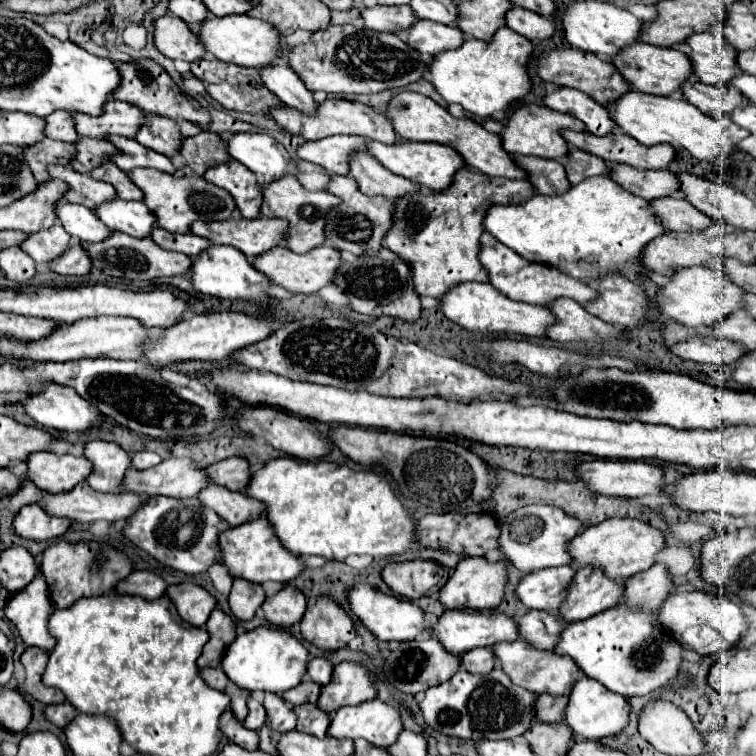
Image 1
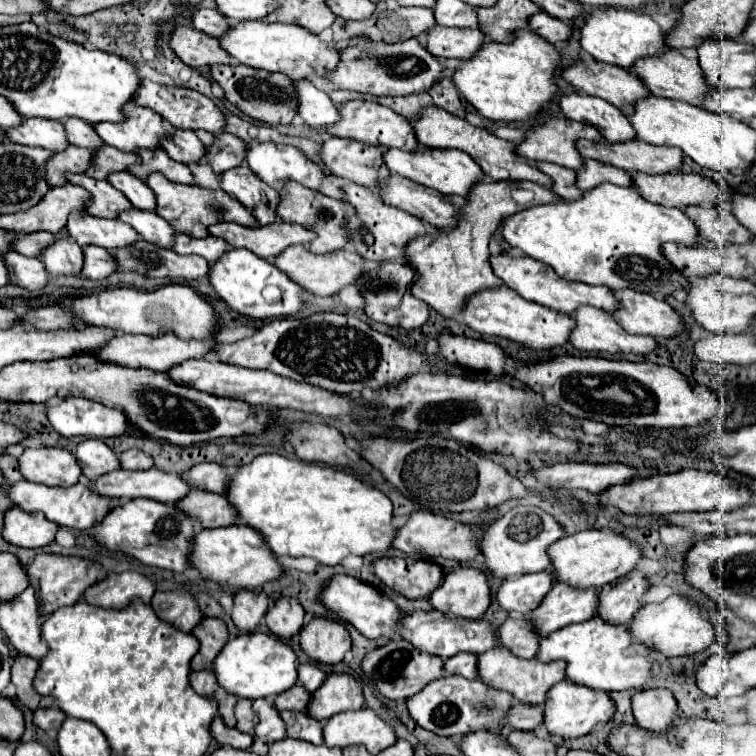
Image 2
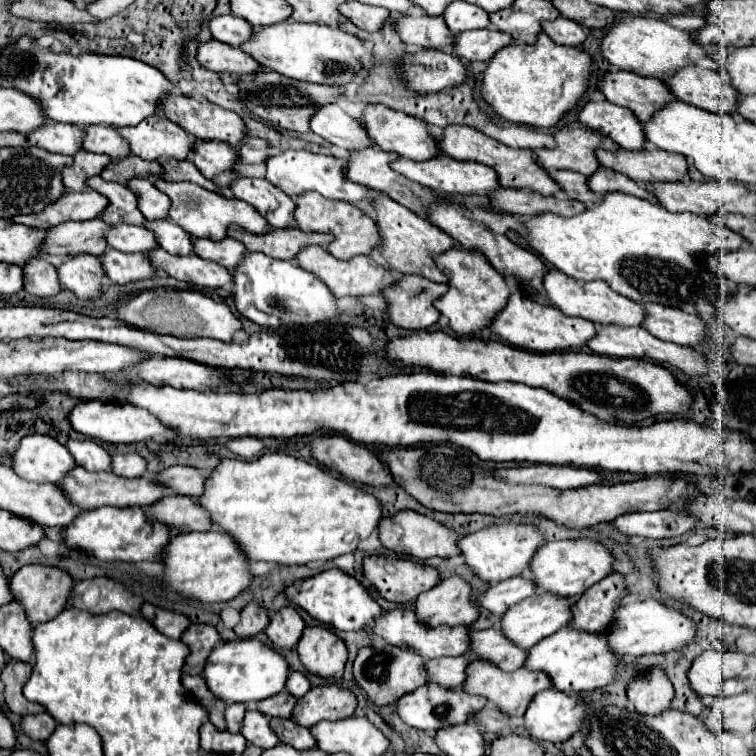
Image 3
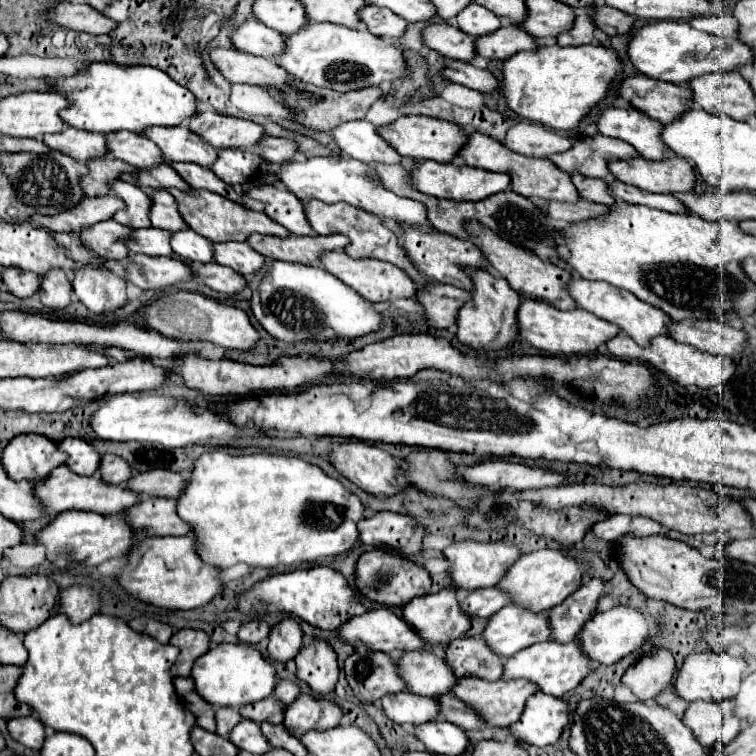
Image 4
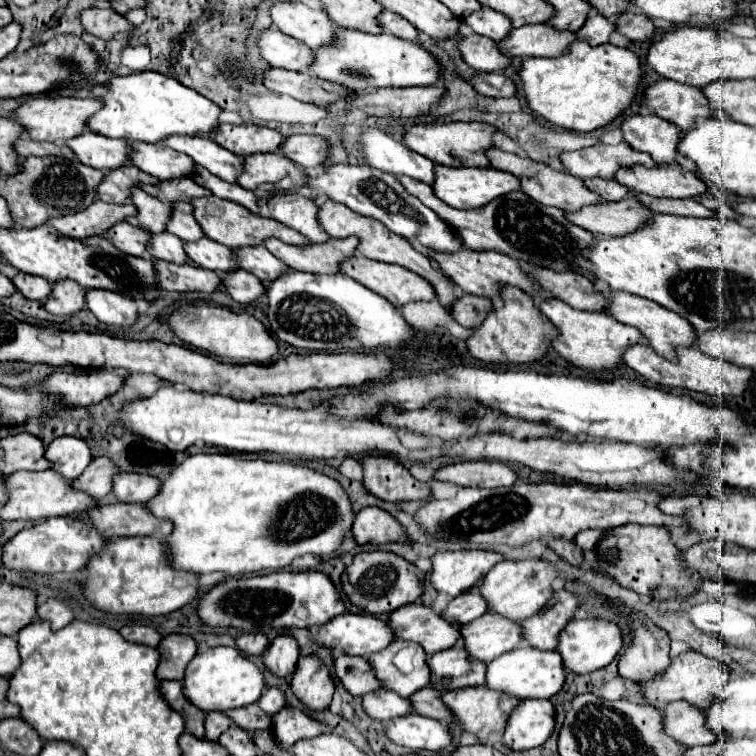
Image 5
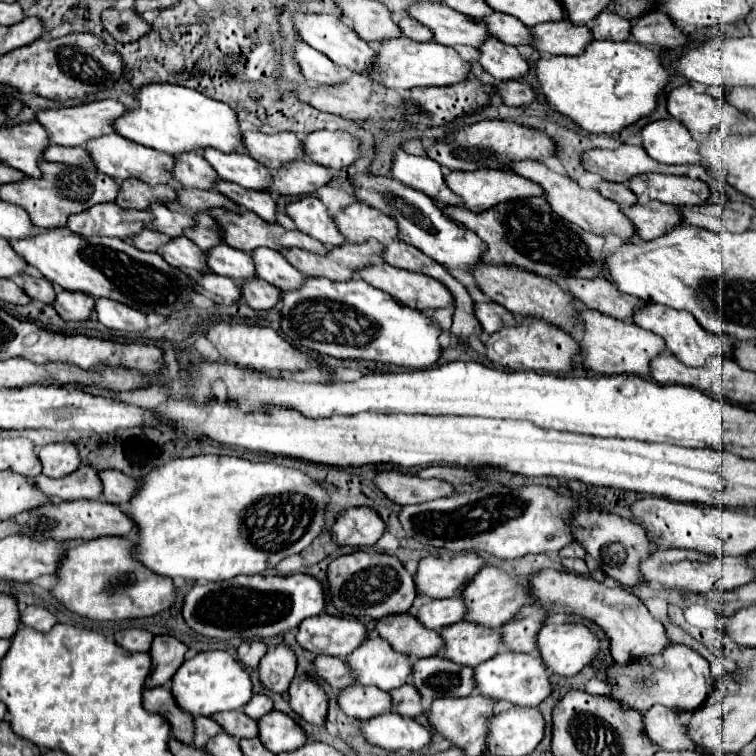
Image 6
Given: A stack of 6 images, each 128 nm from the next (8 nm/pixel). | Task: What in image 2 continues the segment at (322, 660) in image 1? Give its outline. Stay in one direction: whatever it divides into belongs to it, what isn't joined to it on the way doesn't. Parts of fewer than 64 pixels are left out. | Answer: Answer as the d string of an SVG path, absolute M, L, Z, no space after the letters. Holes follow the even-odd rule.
M308 662L308 664L300 664L298 680L308 688L308 692L314 692L322 686L322 682L326 680L326 674L320 668L316 668L314 664Z

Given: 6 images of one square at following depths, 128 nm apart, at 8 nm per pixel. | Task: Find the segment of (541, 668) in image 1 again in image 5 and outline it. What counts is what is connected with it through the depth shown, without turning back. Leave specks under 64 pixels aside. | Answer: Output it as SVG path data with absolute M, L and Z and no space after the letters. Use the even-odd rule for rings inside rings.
M470 686L470 688L458 688L442 694L444 704L456 714L458 722L466 732L474 732L480 740L484 740L490 732L502 732L506 728L506 722L512 714L512 710L520 704L520 698L510 696L500 690L492 690L488 686Z

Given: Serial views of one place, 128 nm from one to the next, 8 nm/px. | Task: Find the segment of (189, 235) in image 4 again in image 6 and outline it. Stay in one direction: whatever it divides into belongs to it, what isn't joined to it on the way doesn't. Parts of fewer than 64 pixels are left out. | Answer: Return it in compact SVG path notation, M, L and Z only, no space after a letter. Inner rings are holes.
M218 244L210 250L206 250L204 254L206 254L206 266L214 274L228 276L236 282L244 282L244 280L256 276L250 254L240 252L236 248L230 248L228 244Z

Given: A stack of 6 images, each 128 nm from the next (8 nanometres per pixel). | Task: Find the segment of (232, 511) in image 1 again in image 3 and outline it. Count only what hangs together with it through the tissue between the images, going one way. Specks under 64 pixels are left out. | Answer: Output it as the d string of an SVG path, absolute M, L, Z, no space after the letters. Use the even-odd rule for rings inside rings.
M170 494L164 500L158 500L148 508L148 514L156 520L164 520L170 528L178 532L206 532L212 528L212 520L208 512L204 512L202 504L192 496Z

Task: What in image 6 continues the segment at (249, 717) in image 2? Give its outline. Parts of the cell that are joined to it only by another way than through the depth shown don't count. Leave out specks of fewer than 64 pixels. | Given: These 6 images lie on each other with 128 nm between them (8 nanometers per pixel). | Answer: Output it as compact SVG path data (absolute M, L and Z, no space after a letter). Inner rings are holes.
M198 716L196 718L196 740L194 740L194 746L196 748L204 748L206 742L210 738L214 738L216 734L220 734L220 724L208 716Z

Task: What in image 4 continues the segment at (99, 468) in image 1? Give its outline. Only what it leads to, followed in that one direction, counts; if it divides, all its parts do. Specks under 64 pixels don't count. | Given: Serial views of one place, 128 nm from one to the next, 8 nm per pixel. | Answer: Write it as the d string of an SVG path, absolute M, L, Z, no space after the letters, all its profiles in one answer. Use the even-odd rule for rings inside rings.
M64 438L60 450L68 454L66 466L82 476L92 476L100 468L100 454L84 438Z

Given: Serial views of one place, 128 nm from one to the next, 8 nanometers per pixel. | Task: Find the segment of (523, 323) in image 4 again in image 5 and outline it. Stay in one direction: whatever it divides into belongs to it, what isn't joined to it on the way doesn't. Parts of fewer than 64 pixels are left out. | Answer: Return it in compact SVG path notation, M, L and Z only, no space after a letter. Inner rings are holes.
M538 298L536 306L538 306L540 314L544 318L548 318L558 330L558 336L552 338L550 346L564 360L568 360L574 366L582 366L582 368L590 368L590 370L612 368L616 364L622 364L622 352L624 352L626 346L638 344L642 340L642 334L636 328L614 320L606 312L574 310L574 308L568 308L564 302L556 300L556 298L542 298L542 300Z

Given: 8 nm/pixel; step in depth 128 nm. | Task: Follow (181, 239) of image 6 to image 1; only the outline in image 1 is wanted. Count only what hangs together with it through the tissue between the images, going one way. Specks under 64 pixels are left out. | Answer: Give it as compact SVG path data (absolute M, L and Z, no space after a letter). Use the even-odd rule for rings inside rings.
M62 198L54 204L54 212L72 238L80 238L82 242L96 242L110 236L110 228L104 228L104 224L96 220L94 212L84 204L72 204Z

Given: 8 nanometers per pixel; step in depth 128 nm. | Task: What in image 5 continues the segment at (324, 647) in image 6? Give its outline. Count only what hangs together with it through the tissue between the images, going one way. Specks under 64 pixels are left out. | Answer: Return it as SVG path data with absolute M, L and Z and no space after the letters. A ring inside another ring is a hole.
M342 614L314 634L318 644L352 656L372 656L396 640L388 622L372 614Z

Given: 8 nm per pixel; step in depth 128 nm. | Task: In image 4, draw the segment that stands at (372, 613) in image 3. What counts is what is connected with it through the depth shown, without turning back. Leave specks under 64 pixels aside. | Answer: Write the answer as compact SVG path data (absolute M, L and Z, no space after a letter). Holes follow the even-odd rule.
M316 566L310 570L294 570L288 574L276 574L270 576L262 582L258 582L252 590L244 592L238 602L238 610L252 616L260 618L264 610L268 612L286 612L292 618L300 618L310 622L312 626L318 626L322 630L336 630L342 624L346 624L350 618L360 616L366 612L364 604L358 600L354 590L348 586L348 580L326 566Z

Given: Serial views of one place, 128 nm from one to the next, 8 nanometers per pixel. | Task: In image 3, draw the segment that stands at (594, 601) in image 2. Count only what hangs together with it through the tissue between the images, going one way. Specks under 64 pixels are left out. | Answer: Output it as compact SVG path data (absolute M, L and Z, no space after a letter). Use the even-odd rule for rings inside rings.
M536 592L536 596L522 600L520 604L512 606L504 618L502 618L502 632L520 648L530 650L534 644L538 644L542 638L558 632L562 626L566 626L572 620L572 604L576 604L578 598L564 598L564 596L556 596L552 592Z

